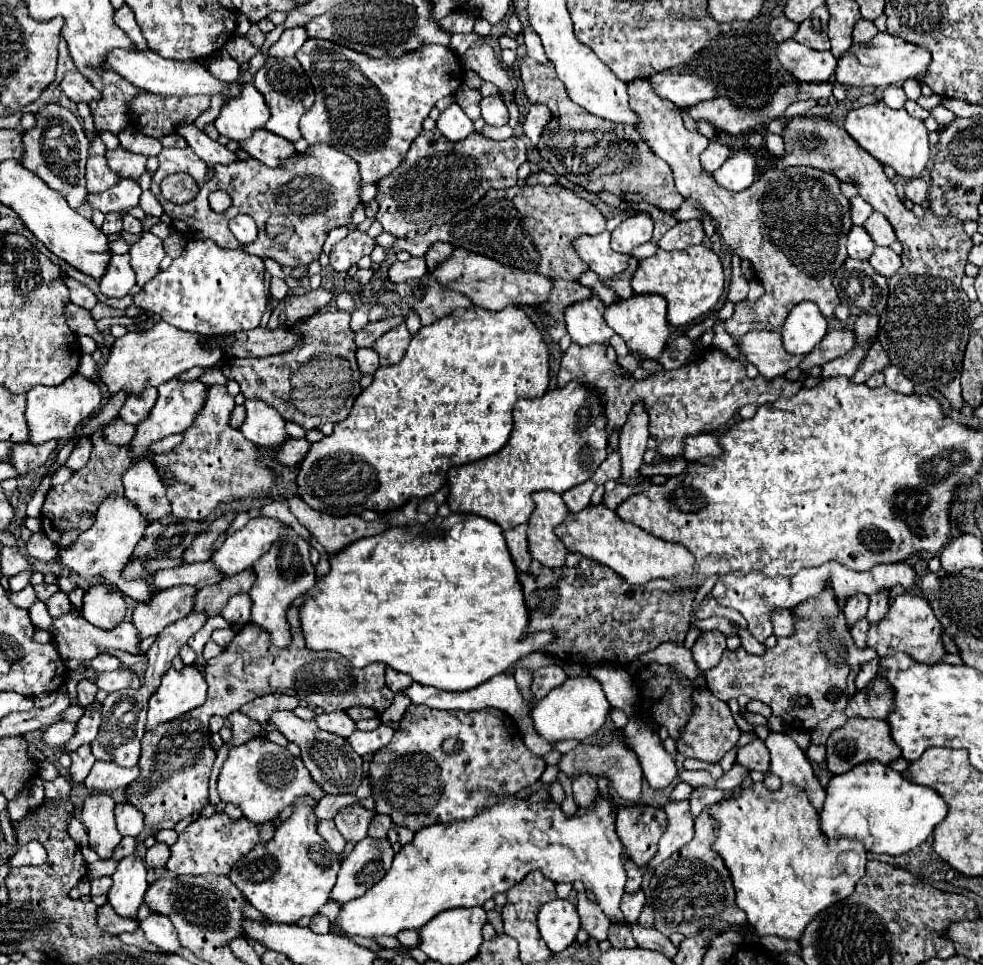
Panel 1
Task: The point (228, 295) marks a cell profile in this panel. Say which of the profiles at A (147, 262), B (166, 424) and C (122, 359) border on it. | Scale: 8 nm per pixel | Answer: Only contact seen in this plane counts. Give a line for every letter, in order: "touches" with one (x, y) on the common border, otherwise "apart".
A: touches (152, 277)
B: apart
C: touches (186, 330)

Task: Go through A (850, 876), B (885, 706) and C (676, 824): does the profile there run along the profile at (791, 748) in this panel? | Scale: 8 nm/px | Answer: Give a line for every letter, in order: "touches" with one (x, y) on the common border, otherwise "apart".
A: touches (803, 793)
B: apart
C: apart

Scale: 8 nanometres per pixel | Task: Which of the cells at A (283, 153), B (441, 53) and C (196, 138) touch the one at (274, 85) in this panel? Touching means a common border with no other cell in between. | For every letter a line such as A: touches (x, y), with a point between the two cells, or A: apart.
A: touches (279, 135)
B: touches (313, 89)
C: apart

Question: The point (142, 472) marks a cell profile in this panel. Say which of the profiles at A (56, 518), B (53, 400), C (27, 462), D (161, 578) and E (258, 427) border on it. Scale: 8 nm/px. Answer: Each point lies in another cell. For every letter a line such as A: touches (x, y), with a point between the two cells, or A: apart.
A: touches (121, 474)
B: apart
C: apart
D: apart
E: apart

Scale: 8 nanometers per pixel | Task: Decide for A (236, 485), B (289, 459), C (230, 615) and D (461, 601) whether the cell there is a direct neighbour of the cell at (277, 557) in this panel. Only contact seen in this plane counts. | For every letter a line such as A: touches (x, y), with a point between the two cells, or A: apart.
A: apart
B: apart
C: touches (251, 606)
D: touches (311, 588)

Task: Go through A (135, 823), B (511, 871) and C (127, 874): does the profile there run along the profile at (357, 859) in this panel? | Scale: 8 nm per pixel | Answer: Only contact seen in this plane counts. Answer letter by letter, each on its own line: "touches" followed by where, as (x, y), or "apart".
A: apart
B: touches (373, 884)
C: apart

